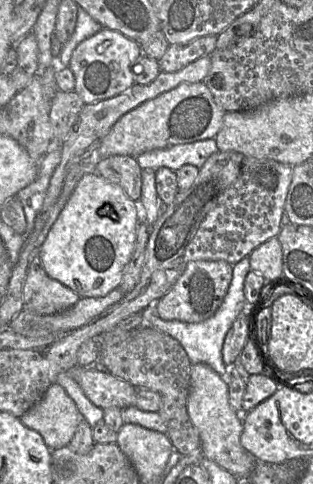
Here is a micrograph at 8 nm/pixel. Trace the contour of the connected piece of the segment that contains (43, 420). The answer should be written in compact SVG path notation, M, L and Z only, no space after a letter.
M55 382L19 419L38 432L50 450L55 450L69 445L81 417L74 401Z

